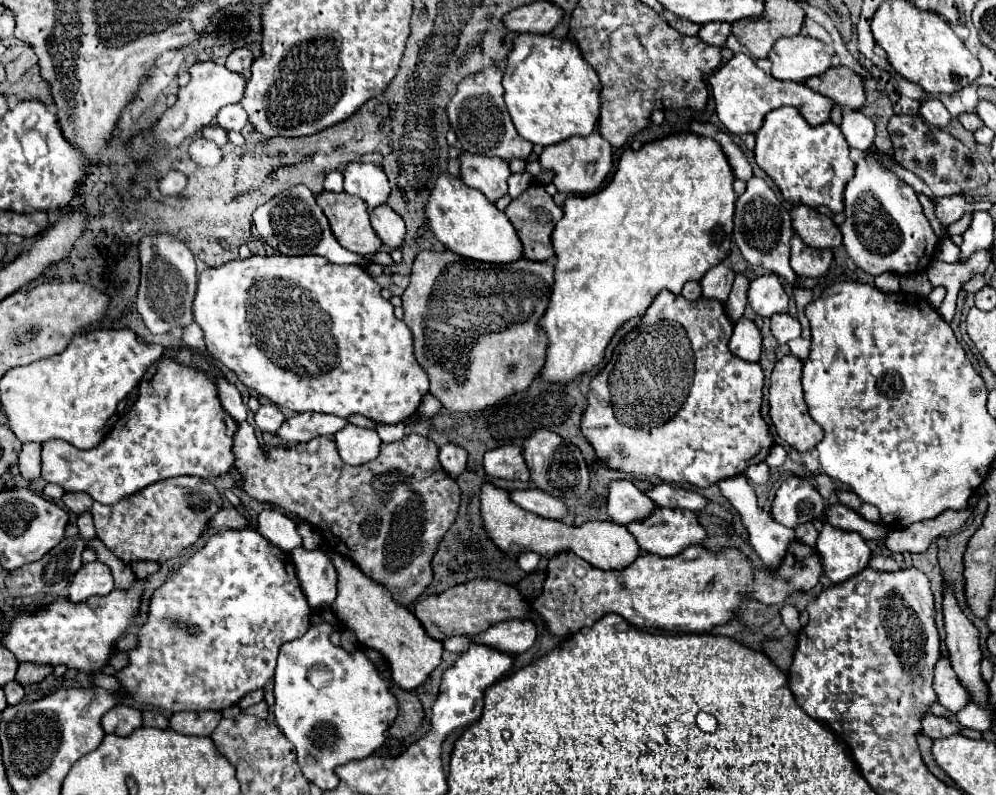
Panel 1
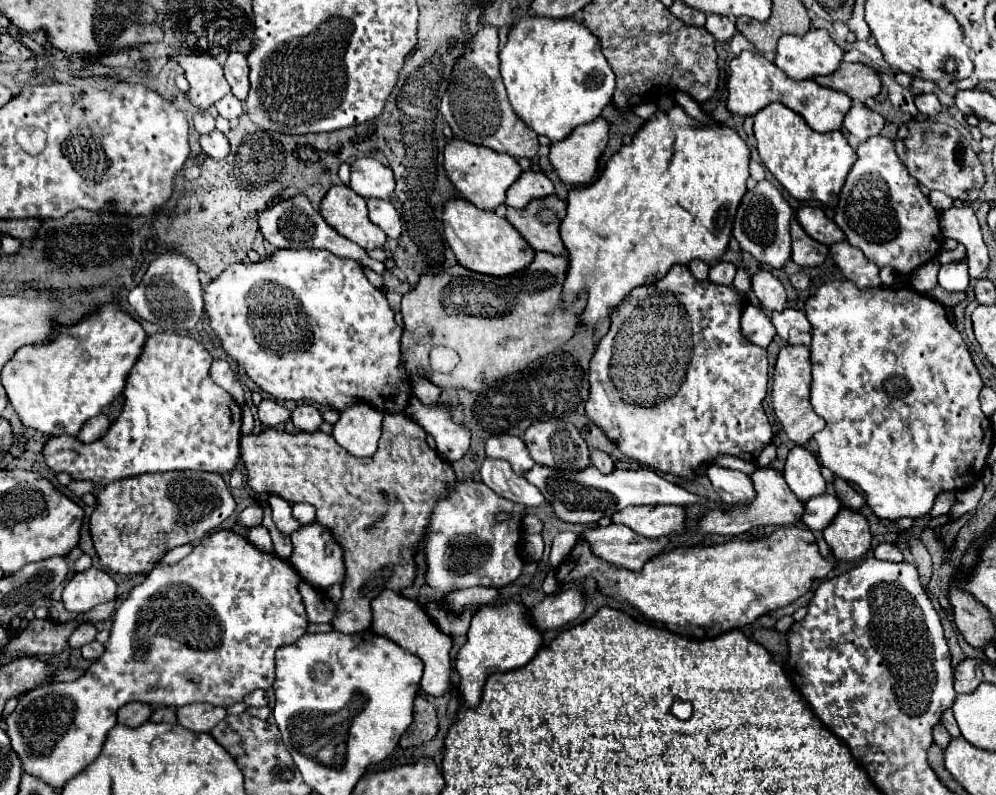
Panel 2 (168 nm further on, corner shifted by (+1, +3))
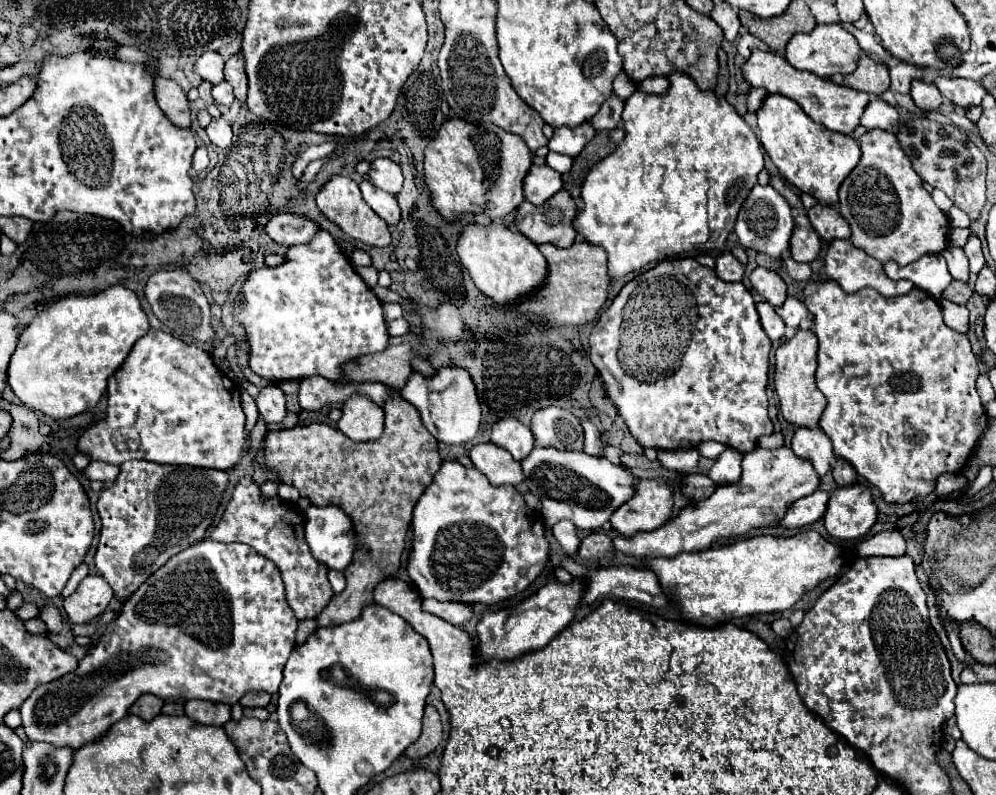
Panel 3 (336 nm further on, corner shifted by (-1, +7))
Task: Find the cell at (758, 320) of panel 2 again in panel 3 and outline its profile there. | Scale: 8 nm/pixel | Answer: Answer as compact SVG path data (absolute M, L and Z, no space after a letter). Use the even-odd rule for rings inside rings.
M759 302L757 312L761 318L761 326L767 332L769 340L773 340L773 342L781 340L785 336L785 326L783 326L783 320L777 316L775 308L769 302Z

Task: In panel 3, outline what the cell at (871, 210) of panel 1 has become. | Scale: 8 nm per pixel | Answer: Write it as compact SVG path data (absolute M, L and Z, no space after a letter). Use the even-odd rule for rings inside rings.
M869 130L861 136L859 146L861 160L839 188L839 212L853 230L851 242L883 264L893 260L899 266L947 248L949 218L923 188L921 176L913 170L895 134L889 130Z

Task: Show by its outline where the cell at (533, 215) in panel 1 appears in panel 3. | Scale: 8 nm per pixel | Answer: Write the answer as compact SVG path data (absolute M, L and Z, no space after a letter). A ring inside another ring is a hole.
M559 190L543 206L529 208L531 204L521 204L517 208L515 226L537 246L553 244L557 248L569 248L575 242L575 230L571 220L577 212L575 202L567 190Z

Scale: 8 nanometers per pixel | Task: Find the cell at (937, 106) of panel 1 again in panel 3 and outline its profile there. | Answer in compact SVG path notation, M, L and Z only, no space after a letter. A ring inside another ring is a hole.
M921 80L911 82L911 98L925 112L933 112L941 106L941 92L933 84L925 84Z

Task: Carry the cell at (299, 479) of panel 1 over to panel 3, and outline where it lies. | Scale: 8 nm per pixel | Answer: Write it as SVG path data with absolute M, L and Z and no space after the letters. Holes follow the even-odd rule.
M399 390L383 410L385 432L375 442L353 442L329 424L269 430L263 440L265 464L283 484L297 488L313 506L341 508L353 522L357 550L351 566L345 568L347 586L317 616L319 626L337 626L359 618L363 608L373 604L375 586L399 572L415 502L433 482L433 472L441 468L437 440L423 426L415 406L399 396Z

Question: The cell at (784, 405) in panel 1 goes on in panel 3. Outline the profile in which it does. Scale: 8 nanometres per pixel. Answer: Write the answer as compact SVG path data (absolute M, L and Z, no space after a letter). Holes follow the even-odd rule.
M797 330L791 340L785 340L775 352L775 390L783 418L795 428L817 428L827 406L827 398L815 386L817 368L817 338L813 330Z

